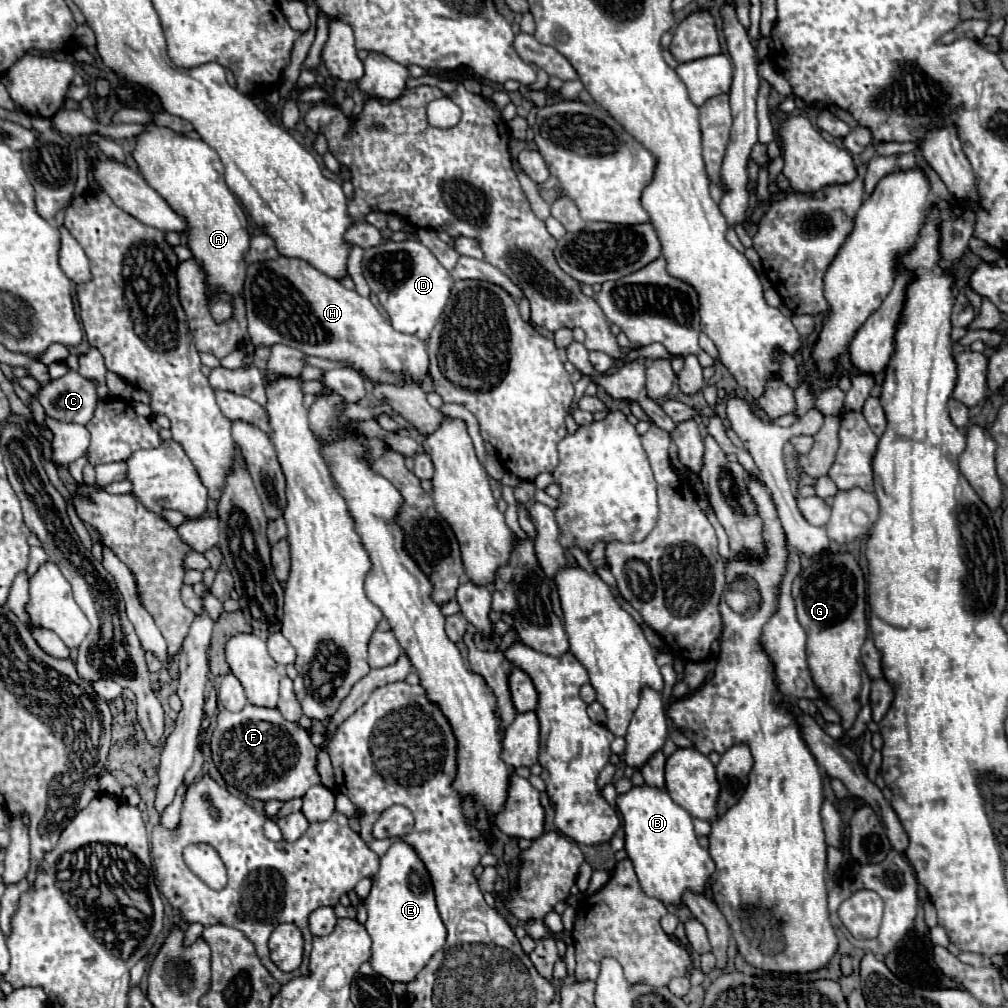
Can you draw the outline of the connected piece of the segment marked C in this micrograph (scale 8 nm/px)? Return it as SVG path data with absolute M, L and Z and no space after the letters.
M70 370L66 376L52 380L38 392L46 416L62 422L88 424L98 404L96 384L90 378Z

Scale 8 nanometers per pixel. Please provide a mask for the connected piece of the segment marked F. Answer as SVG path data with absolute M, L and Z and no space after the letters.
M246 704L240 712L230 712L230 710L220 710L218 714L218 724L212 734L212 760L216 768L220 770L222 778L226 780L228 786L236 788L238 792L244 792L248 798L268 802L268 800L292 800L292 798L302 798L310 786L320 784L318 776L318 748L312 744L310 734L300 728L294 722L288 722L278 710L270 708L260 708Z

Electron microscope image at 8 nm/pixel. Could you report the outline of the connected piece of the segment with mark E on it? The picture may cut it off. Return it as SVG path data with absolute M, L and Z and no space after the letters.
M398 840L380 858L380 870L372 878L372 890L366 898L366 932L372 938L370 964L390 982L408 984L446 944L446 926L438 914L430 876L412 846Z

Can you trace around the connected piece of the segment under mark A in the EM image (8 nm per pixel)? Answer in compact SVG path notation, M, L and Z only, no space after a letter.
M154 122L144 124L144 132L136 136L136 148L132 152L146 182L188 222L188 246L196 260L202 262L208 284L214 292L214 304L210 306L214 320L222 322L232 316L230 300L242 292L246 278L244 254L250 246L246 228L246 214L236 202L236 196L224 182L224 166L204 140L188 138L166 126Z

